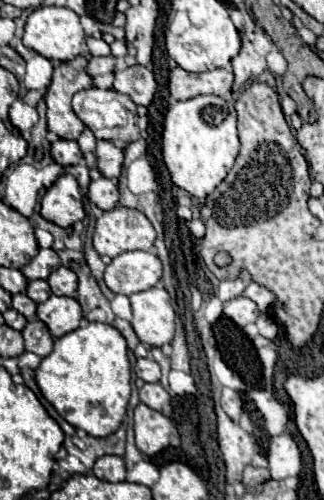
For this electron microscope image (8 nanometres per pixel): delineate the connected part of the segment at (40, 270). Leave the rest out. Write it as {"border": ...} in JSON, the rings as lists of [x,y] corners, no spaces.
{"border":[[[40,249],[38,255],[28,265],[24,265],[20,271],[28,279],[48,279],[50,273],[58,267],[60,267],[58,253],[54,249]]]}

